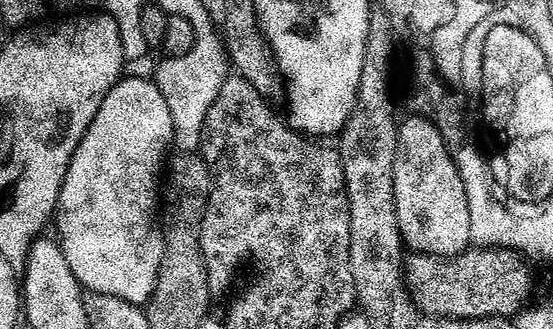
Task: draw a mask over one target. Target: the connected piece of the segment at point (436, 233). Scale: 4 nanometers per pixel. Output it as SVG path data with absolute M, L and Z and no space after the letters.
M416 115L400 124L396 148L410 159L392 166L392 182L399 218L399 233L415 253L429 257L449 257L471 242L471 213L465 187L438 126L426 116Z

